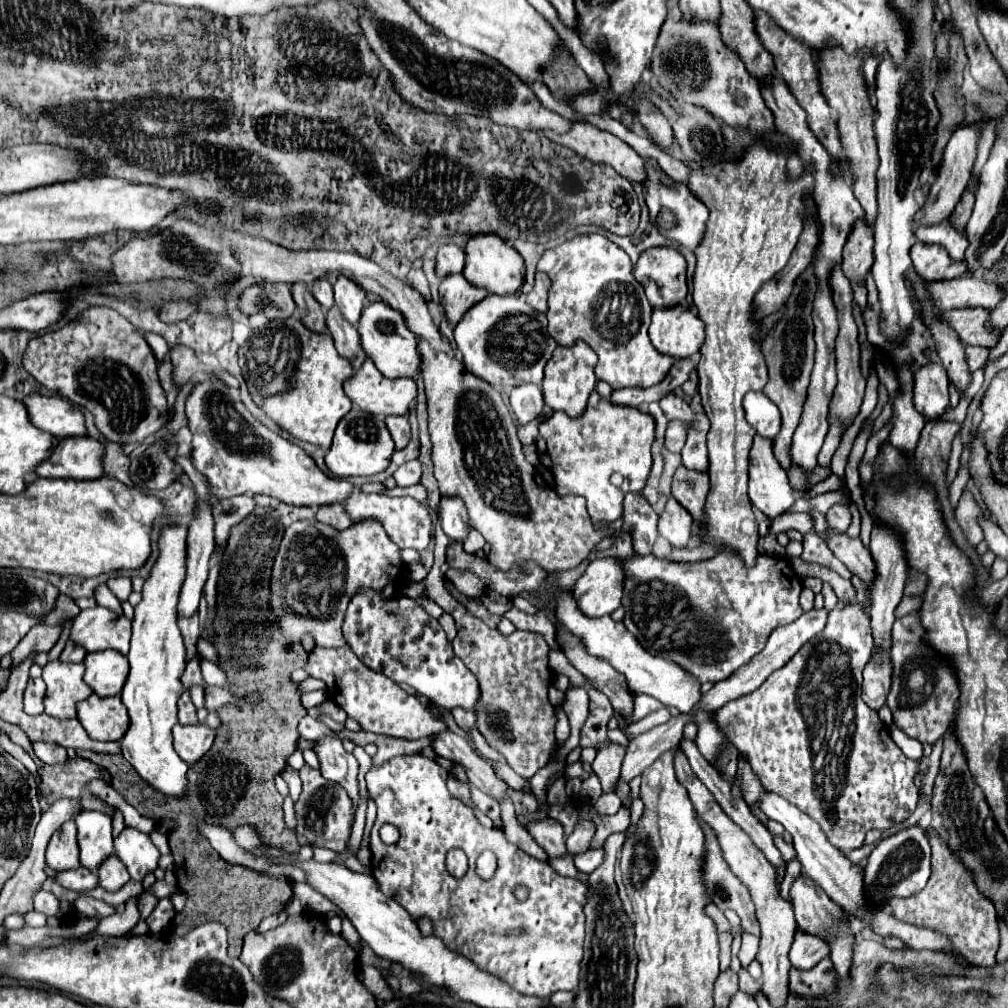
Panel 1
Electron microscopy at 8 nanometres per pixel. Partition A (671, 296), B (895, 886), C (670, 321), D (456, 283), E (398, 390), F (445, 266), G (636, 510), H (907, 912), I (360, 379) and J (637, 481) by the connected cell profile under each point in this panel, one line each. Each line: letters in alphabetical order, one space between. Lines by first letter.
A
B
C
D
E I
F
G
H
J

